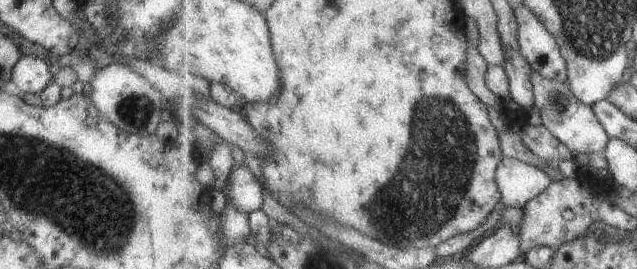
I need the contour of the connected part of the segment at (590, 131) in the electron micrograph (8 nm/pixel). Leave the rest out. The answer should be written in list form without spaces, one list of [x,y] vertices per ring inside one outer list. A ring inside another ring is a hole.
[[[532,68],[530,77],[533,83],[536,107],[538,108],[543,124],[573,152],[574,156],[581,153],[596,153],[603,151],[610,136],[604,124],[596,115],[592,106],[581,102],[573,94],[569,81],[558,81],[544,77],[537,69]]]

